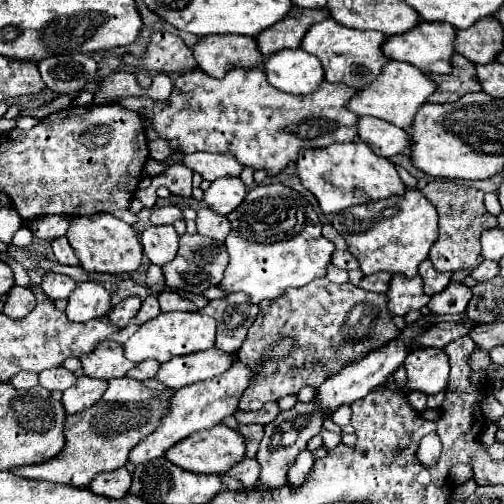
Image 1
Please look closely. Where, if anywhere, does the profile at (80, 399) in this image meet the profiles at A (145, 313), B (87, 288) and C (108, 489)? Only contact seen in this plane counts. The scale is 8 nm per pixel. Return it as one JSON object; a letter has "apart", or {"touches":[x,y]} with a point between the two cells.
{"A":"apart","B":"apart","C":"apart"}

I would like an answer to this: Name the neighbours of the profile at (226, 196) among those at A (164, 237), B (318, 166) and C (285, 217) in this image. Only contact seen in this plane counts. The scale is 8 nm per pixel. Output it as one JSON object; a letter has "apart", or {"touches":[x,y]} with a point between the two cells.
{"A":"apart","B":"apart","C":{"touches":[238,205]}}

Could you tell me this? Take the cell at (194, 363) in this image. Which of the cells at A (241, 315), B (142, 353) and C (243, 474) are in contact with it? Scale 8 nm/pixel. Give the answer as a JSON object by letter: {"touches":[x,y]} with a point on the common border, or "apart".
{"A":{"touches":[220,349]},"B":{"touches":[186,354]},"C":"apart"}

